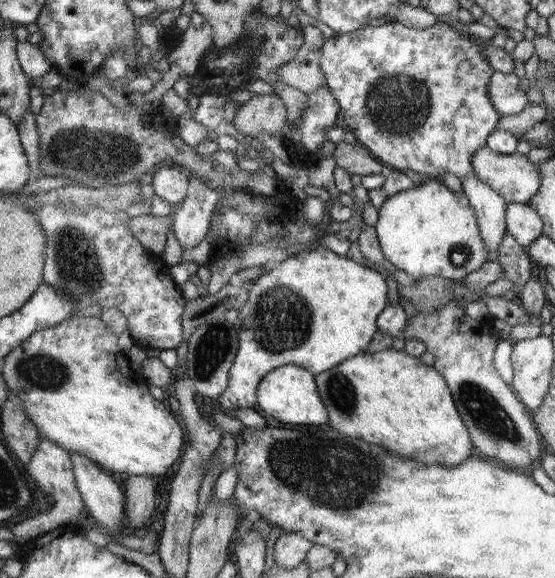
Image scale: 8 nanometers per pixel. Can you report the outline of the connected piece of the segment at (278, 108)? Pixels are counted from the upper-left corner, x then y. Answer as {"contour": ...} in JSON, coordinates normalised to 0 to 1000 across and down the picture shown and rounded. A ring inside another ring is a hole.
{"contour":[[[456,164],[441,182],[423,190],[418,215],[436,234],[461,240],[470,230],[506,234],[514,220],[514,182],[506,168],[494,164]]]}

